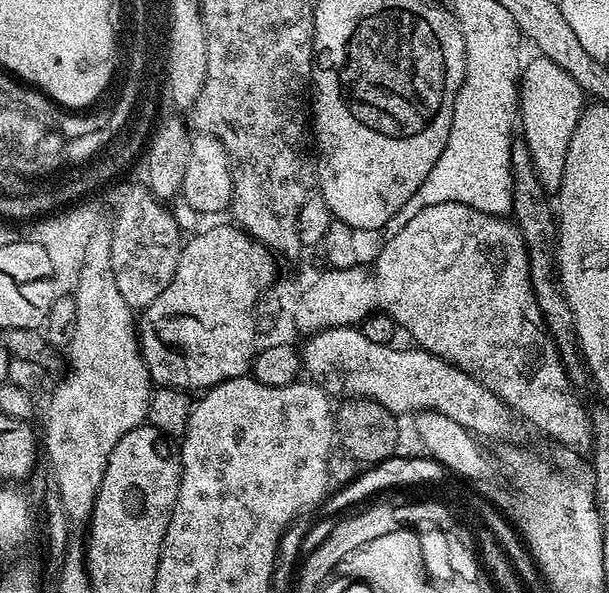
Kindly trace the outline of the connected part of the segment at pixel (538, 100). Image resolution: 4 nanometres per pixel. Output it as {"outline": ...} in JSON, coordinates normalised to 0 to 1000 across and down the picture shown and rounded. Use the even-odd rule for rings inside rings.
{"outline":[[[890,94],[877,105],[864,103],[852,140],[852,219],[872,256],[875,287],[885,310],[898,324],[913,324],[921,315],[931,277],[931,250],[954,201],[954,187],[964,177],[964,160],[916,108]]]}

